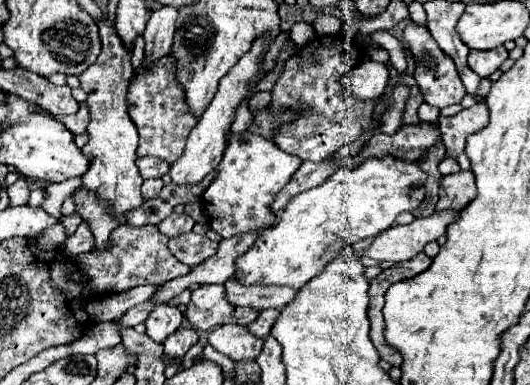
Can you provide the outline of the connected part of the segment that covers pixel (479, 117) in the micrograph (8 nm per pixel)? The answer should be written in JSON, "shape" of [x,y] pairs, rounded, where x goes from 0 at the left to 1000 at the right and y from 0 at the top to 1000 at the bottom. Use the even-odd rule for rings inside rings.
{"shape":[[[906,265],[883,286],[864,291],[860,301],[830,301],[826,322],[834,343],[834,369],[842,379],[842,400],[849,410],[860,410],[875,390],[879,358],[921,322],[921,281],[913,265]]]}

